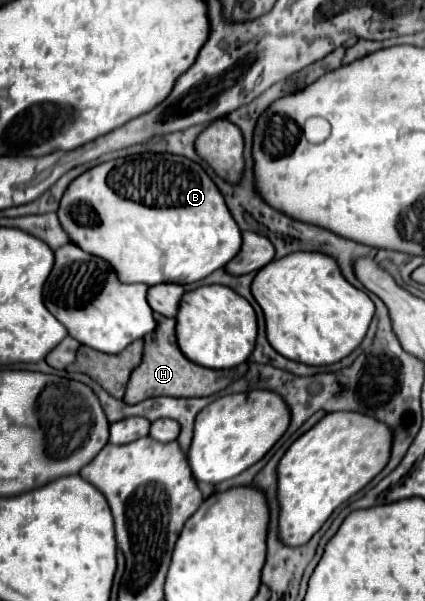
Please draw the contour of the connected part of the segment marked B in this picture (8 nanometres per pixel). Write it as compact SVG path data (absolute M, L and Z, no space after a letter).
M134 154L86 170L62 196L58 218L76 246L108 260L118 278L128 284L192 284L210 276L218 268L224 268L242 246L240 228L232 220L218 186L198 162L174 154Z

